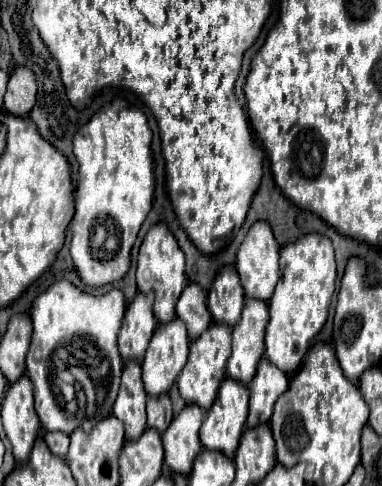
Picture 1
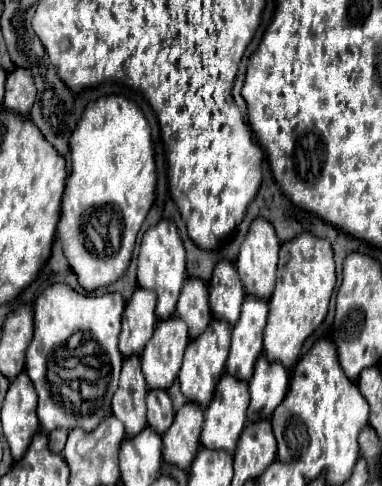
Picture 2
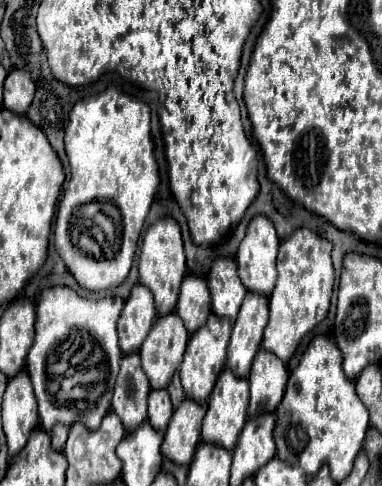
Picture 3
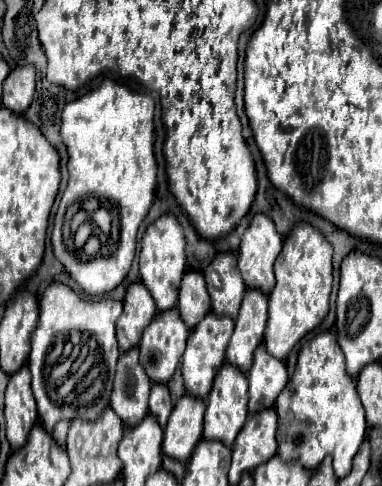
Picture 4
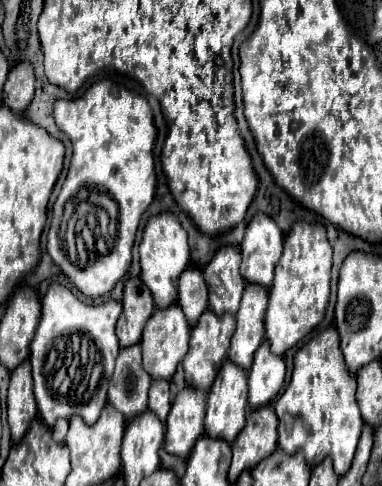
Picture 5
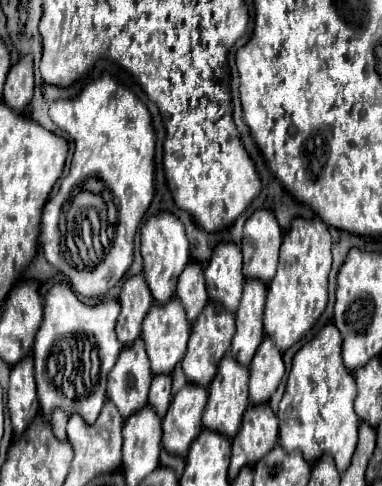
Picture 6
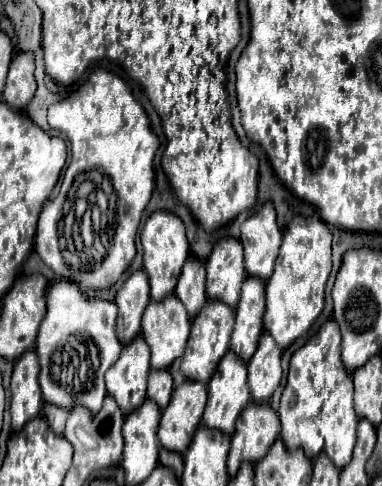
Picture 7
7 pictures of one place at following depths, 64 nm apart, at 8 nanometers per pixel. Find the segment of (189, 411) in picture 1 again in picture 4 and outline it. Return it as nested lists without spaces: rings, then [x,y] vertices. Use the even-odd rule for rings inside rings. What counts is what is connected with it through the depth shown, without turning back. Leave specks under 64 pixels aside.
[[[184,394],[168,418],[164,428],[162,450],[180,460],[188,462],[192,448],[202,438],[202,418],[204,418],[204,400],[192,394]]]

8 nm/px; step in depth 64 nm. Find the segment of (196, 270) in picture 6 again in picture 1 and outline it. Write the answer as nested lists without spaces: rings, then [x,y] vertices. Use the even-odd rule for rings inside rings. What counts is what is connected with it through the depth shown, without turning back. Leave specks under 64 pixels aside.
[[[188,284],[176,304],[176,316],[186,324],[190,340],[196,340],[210,324],[212,314],[208,312],[206,292],[200,284]]]

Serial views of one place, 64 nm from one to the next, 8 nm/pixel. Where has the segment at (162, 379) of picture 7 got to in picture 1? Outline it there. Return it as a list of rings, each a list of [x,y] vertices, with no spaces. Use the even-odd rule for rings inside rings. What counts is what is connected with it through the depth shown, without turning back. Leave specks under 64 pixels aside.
[[[168,394],[148,398],[148,428],[158,430],[160,434],[172,422],[172,404]]]

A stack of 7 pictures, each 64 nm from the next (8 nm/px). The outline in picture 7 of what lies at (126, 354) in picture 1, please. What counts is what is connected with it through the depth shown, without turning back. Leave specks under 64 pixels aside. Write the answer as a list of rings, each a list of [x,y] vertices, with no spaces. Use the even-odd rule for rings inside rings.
[[[136,270],[116,294],[118,318],[116,318],[116,336],[122,344],[128,344],[140,332],[140,318],[150,302],[150,284],[144,270]]]

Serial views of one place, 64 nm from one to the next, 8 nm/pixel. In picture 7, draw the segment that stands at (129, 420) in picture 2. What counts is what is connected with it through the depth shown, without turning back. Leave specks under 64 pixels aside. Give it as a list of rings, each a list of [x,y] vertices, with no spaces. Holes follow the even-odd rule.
[[[136,336],[122,348],[118,362],[106,372],[106,390],[124,414],[136,410],[146,400],[148,372],[150,348],[142,336]]]

